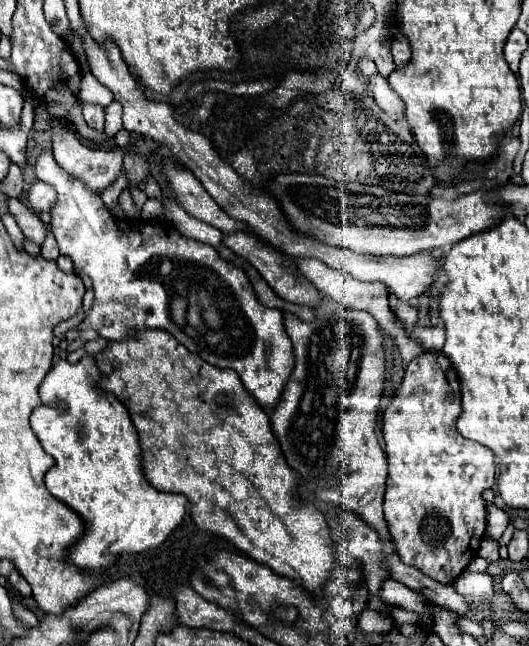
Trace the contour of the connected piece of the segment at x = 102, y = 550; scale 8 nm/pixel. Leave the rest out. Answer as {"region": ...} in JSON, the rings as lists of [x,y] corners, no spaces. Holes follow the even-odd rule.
{"region":[[[84,356],[76,364],[58,360],[40,384],[42,404],[30,416],[32,430],[42,448],[56,460],[46,476],[46,488],[86,522],[84,542],[70,550],[70,562],[98,570],[110,566],[118,556],[138,554],[160,546],[186,514],[186,496],[160,492],[144,476],[142,452],[136,428],[116,396],[98,388],[100,368],[94,358]],[[52,402],[66,402],[66,410]],[[78,432],[84,432],[80,438]]]}

